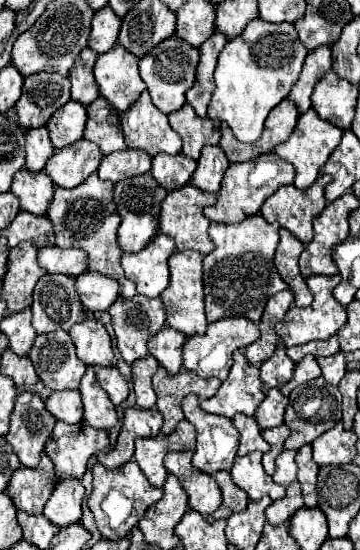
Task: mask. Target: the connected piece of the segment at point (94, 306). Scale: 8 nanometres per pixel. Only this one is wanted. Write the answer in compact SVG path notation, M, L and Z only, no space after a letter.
M85 270L77 280L77 292L87 310L109 310L119 296L119 282L97 272Z

